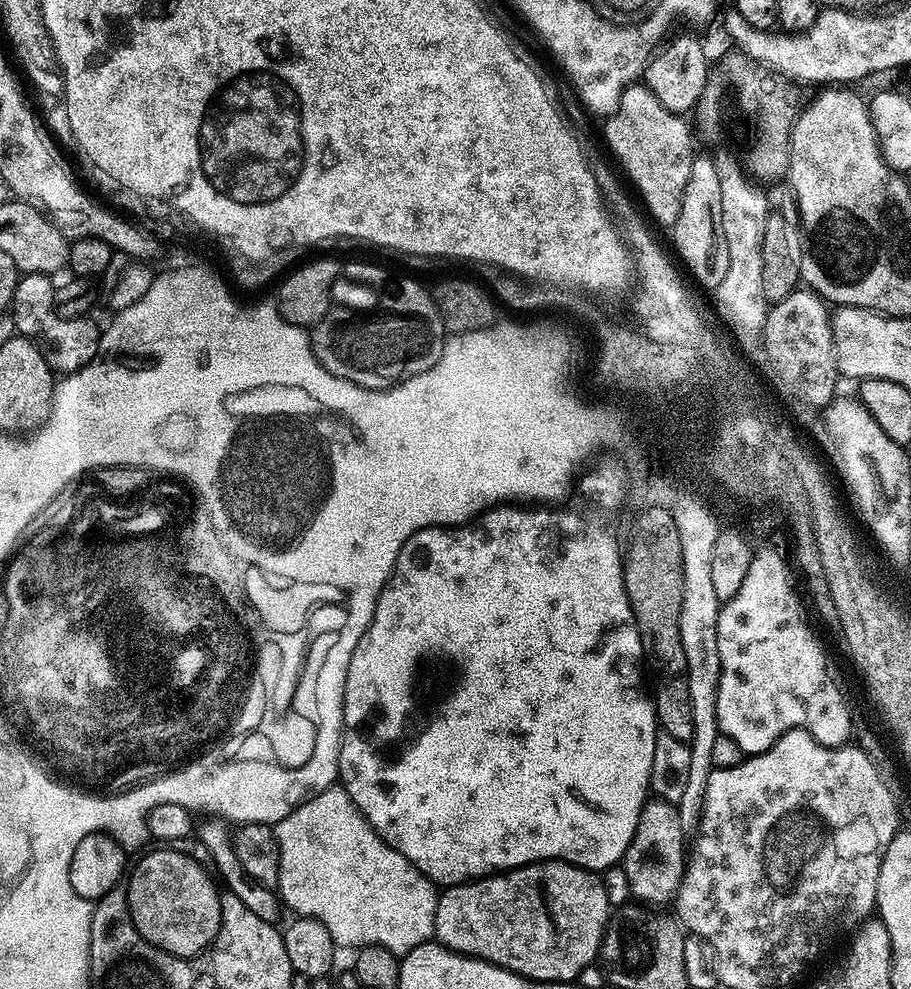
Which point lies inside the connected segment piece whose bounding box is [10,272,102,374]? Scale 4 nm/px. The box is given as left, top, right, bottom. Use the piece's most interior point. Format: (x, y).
(67, 345)

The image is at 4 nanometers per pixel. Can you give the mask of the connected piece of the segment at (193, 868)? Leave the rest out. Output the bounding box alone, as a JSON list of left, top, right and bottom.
[125,846,221,959]

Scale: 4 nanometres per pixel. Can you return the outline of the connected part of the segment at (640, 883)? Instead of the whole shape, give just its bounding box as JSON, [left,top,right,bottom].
[622,798,686,906]

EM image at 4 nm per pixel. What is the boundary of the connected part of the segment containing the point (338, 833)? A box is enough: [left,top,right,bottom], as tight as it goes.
[275,786,438,957]

